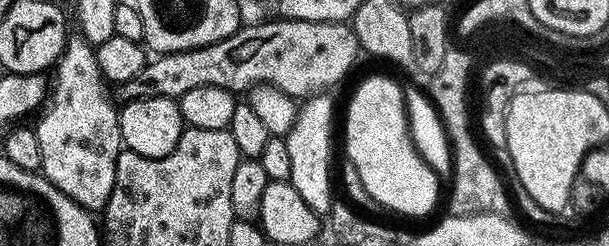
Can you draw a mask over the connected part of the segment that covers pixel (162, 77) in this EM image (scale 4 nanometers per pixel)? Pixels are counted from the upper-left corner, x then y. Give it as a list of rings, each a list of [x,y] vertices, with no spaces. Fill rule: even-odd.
[[[281,19],[277,28],[268,28],[268,48],[264,48],[264,60],[261,61],[256,57],[256,52],[252,52],[252,40],[248,40],[248,36],[233,34],[226,40],[228,44],[223,44],[221,40],[217,42],[220,48],[209,44],[212,52],[198,48],[157,57],[156,63],[149,63],[139,77],[131,81],[131,97],[143,99],[146,95],[158,95],[176,100],[191,88],[244,90],[250,84],[248,72],[261,68],[265,83],[273,84],[292,97],[308,98],[313,95],[311,92],[320,92],[323,88],[338,83],[351,70],[352,63],[356,60],[356,52],[358,53],[355,35],[344,22],[323,24],[313,20],[293,22]]]

